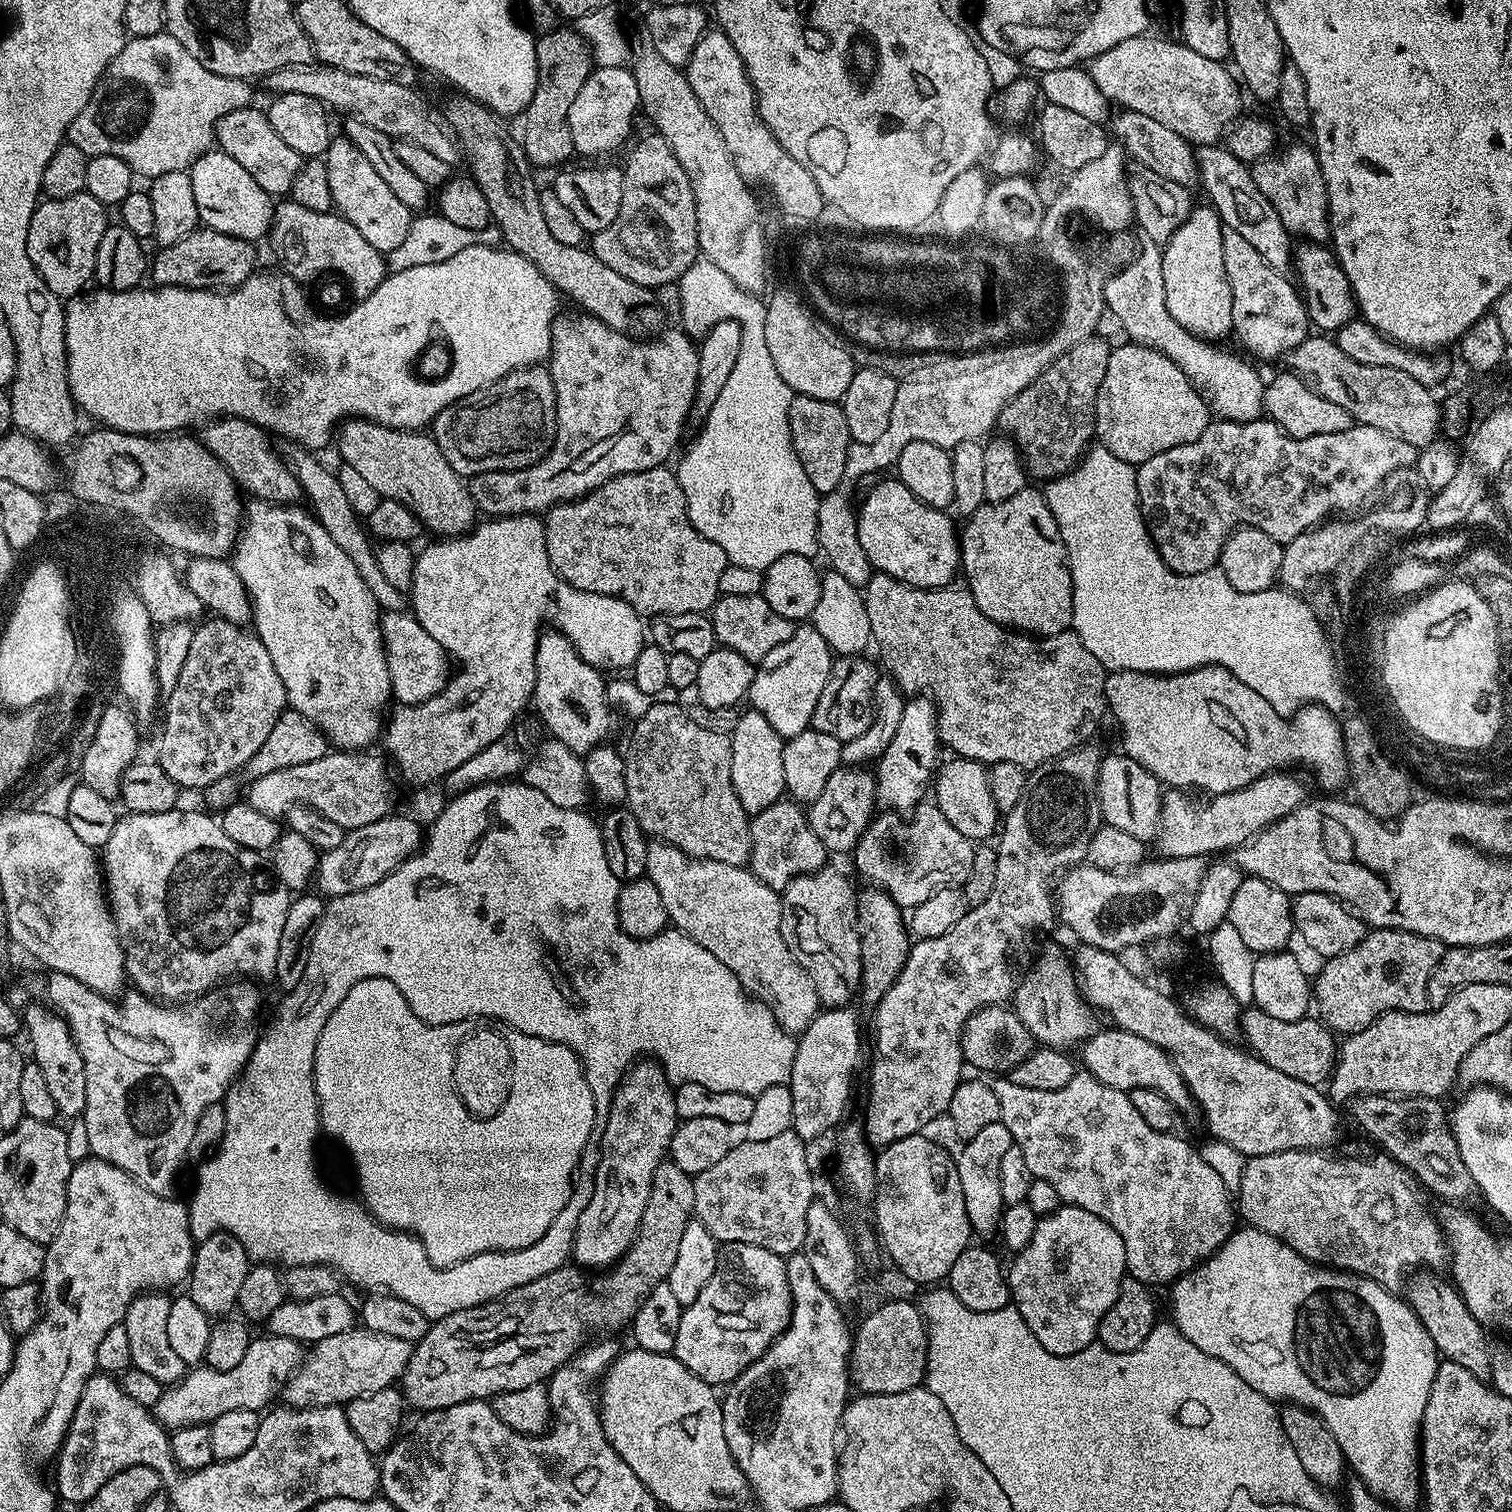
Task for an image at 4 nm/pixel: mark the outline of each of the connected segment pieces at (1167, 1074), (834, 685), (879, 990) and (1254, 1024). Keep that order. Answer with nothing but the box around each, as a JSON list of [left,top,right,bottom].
[[1079,1026,1194,1113],[811,655,878,741],[856,890,910,1006],[1240,1006,1337,1085]]

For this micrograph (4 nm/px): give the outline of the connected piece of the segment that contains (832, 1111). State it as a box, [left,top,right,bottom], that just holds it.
[787,1006,860,1142]

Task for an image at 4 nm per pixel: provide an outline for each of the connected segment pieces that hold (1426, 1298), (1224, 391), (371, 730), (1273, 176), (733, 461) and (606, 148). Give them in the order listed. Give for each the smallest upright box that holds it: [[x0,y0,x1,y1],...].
[[1406,1270,1492,1382],[1105,240,1265,424],[230,498,393,750],[1251,144,1330,242],[674,258,821,570],[568,67,639,156]]

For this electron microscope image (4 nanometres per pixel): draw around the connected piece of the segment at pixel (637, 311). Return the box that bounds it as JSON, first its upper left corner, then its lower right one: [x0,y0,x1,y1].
[458,102,665,339]

